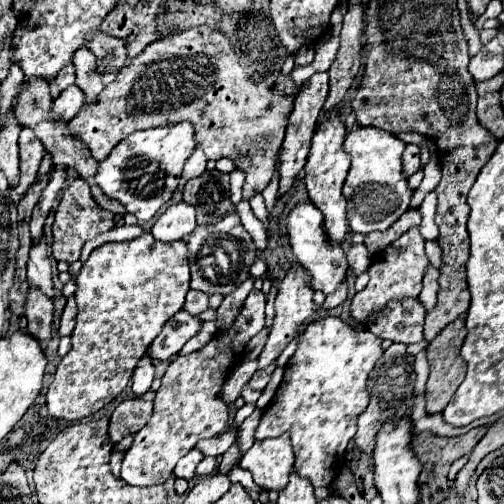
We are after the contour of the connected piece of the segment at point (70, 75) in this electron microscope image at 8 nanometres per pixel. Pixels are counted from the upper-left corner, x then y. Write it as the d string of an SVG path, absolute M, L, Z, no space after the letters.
M73 64L71 66L65 66L61 72L59 72L59 76L53 80L53 84L49 84L51 86L51 96L53 98L57 98L67 86L71 86L75 82L75 68L73 68Z

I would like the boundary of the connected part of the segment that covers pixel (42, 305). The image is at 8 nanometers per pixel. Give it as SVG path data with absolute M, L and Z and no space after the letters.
M31 288L25 308L27 308L27 322L29 322L27 332L35 336L43 346L49 346L51 326L53 326L53 302L41 296L37 288Z

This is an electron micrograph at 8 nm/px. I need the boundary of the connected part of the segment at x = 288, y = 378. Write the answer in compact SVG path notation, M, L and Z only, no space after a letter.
M327 314L319 322L309 324L299 338L295 354L287 362L277 394L265 408L255 440L289 432L297 472L303 478L309 478L315 488L331 486L343 468L347 444L357 432L357 418L369 404L367 374L381 354L381 338L373 336L369 330L351 326L337 316Z

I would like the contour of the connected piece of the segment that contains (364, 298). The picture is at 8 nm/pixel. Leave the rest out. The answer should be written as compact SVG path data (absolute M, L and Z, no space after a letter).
M419 228L407 230L399 240L395 240L383 252L385 254L381 256L381 260L375 260L369 268L369 276L371 276L369 286L363 292L359 292L351 302L351 316L359 322L367 322L367 316L371 312L375 312L377 308L385 308L385 304L397 296L417 298L421 292L421 278L425 268L429 266L429 260L425 254L425 240Z

